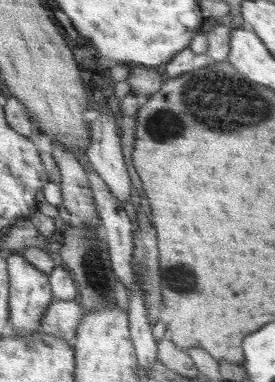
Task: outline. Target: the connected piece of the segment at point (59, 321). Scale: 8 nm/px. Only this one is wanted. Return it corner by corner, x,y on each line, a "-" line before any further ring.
54,299
42,317
40,331
59,336
74,346
75,332
83,315
84,309
75,300

